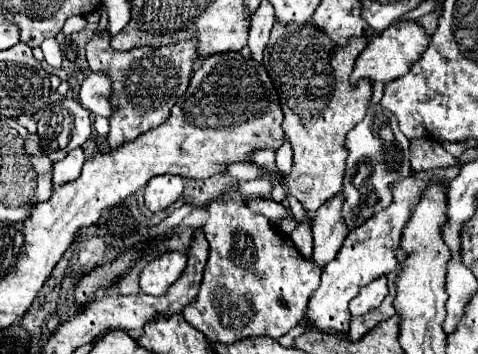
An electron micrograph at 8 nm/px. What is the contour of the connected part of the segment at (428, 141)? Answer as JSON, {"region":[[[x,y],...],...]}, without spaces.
{"region":[[[432,138],[410,140],[410,162],[416,172],[430,168],[448,168],[452,164],[458,164],[458,160],[450,156],[442,148],[442,144]]]}

